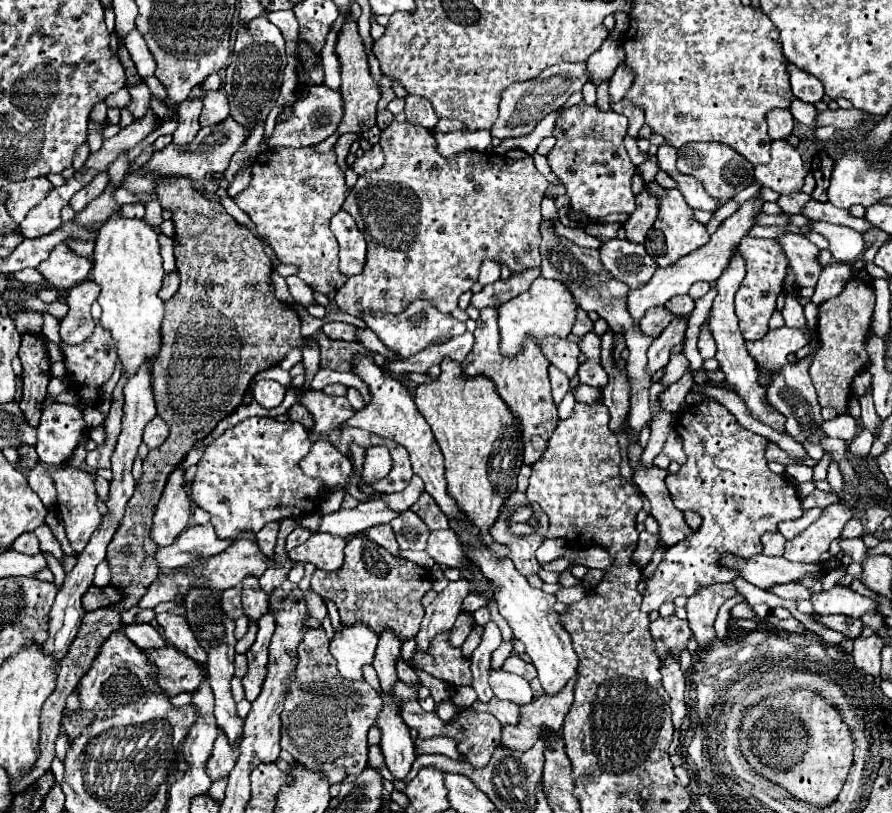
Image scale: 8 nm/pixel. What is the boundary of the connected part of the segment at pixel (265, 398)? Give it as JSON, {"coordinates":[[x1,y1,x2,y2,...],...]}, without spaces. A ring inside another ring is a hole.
{"coordinates":[[260,379,254,387,254,399,264,407,264,409,274,409,282,403,286,393,286,387,280,385,278,381,270,379]]}

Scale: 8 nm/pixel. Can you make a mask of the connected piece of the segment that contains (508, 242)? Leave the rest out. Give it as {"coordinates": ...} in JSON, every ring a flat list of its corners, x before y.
{"coordinates":[[392,121,380,135,380,145,382,145,382,151,384,151,384,165,376,171,370,171,370,173,364,173,358,177,356,185,348,191,348,197,342,205,344,211,348,211,356,223,358,223,358,229,362,231,362,235,366,237,366,243,368,243,368,255,366,255,366,265,362,269,362,273,358,277,350,277,344,287,340,287,336,291,336,297,334,297,334,303,354,315,354,317,364,317,368,313,402,313,412,301,416,299,428,299,438,311,442,313,452,313,456,307,458,307,458,297,464,293,464,291,470,291,472,285,478,281,478,273,480,273,480,265,484,259,492,259,492,261,498,261,498,263,504,263,512,273,522,273,526,269,534,269,534,267,540,267,540,241,542,241,542,235,540,235,540,225,542,225,542,213,540,213,540,201,546,193,546,187,548,187,548,179,534,169,534,163,532,163,532,157,524,157,524,159,510,159,506,155,498,155,498,153,476,153,476,151,468,151,468,153,462,153,460,157,456,157,456,161,444,161,438,153,436,153,436,139,432,135,430,129,426,127,420,127,420,125,412,125,408,121,404,123,398,123,398,121]]}

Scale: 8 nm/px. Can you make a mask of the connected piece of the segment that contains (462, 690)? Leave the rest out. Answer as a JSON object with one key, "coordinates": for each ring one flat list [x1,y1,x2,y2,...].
{"coordinates":[[461,686,456,688,454,692,454,697,452,698,455,705,458,705,458,707,462,707,460,711,470,708,474,701,476,701,477,699,477,693,471,686]]}

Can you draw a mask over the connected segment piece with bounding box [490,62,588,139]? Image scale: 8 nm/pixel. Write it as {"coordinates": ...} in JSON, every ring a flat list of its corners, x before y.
{"coordinates":[[560,62,548,69,544,69,538,77,524,81,520,85,510,85,504,93,502,93,502,101,500,101,500,115,494,123,494,127,490,129,492,137,498,139,510,139,510,137,522,137,528,135,536,123,546,117,548,113,556,111,560,105,566,103,566,99,574,93,580,91,582,85,588,80,586,73,586,63,568,63]]}

